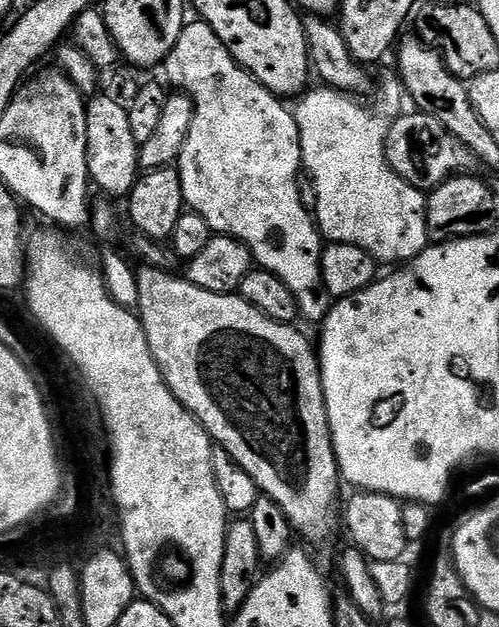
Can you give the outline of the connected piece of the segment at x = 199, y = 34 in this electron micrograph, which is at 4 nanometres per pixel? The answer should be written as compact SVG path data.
M203 21L185 22L182 33L178 37L178 41L174 45L174 49L170 49L170 53L164 59L162 71L168 74L167 82L173 83L177 92L189 95L194 101L194 117L190 121L190 133L186 137L186 145L182 145L182 153L178 160L178 170L180 172L180 180L182 181L182 193L184 194L185 204L191 210L197 211L202 217L202 221L206 221L206 225L210 225L210 229L217 235L228 235L231 239L237 239L239 243L244 243L248 247L253 260L263 270L274 273L282 281L286 281L286 289L290 289L294 293L294 301L296 309L301 320L305 319L308 323L319 325L324 322L328 316L330 306L330 296L324 290L324 276L320 270L320 261L322 258L322 236L320 228L316 225L313 212L304 208L304 203L300 200L300 187L296 184L296 178L302 175L302 149L300 148L300 134L298 133L298 125L296 124L295 114L291 110L284 108L285 100L281 96L272 94L259 83L252 74L244 67L238 65L238 61L234 61L234 57L230 53L230 49L226 49L226 45L222 45L222 41L218 37L218 33L214 33L214 29L210 29L210 25Z

